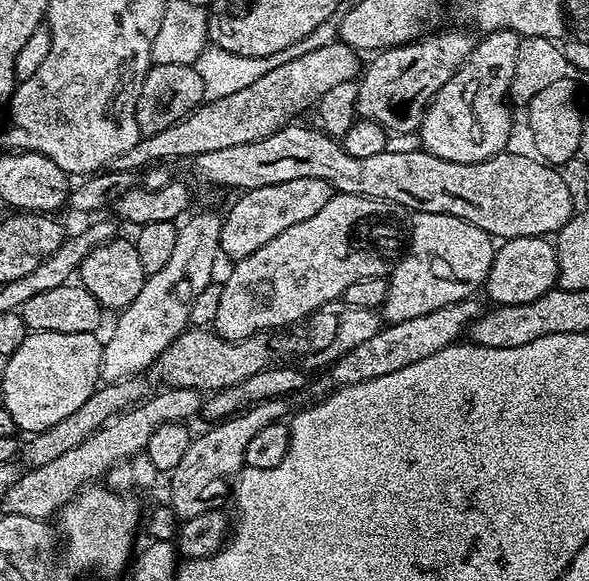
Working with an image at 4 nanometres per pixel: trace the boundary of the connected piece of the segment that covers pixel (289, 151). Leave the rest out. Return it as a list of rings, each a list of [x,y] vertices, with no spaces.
[[[293,123],[284,125],[274,135],[258,139],[254,143],[242,143],[242,147],[221,147],[218,151],[206,151],[206,155],[190,158],[192,169],[204,181],[221,185],[224,189],[247,191],[274,183],[290,183],[290,179],[326,179],[338,193],[373,197],[379,201],[392,201],[412,213],[441,213],[466,219],[474,227],[482,227],[494,239],[509,237],[548,237],[560,232],[572,218],[572,189],[559,168],[553,167],[535,156],[505,151],[478,163],[450,163],[420,149],[414,151],[387,151],[358,159],[344,150],[335,137],[329,137],[319,127]]]

